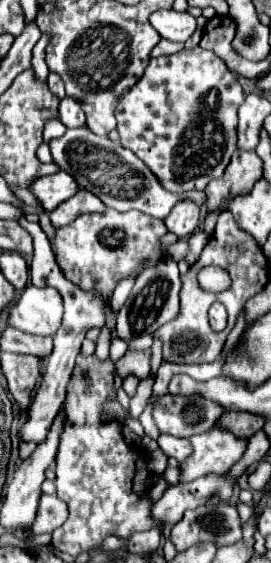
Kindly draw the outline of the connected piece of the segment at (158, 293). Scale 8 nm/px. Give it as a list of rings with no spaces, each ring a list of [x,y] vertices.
[[[163,259],[163,261],[159,261],[157,267],[143,271],[135,281],[129,299],[119,309],[117,335],[123,341],[131,341],[143,333],[157,331],[163,323],[177,317],[177,313],[179,313],[179,289],[181,289],[179,269],[177,269],[177,263],[173,259]]]

